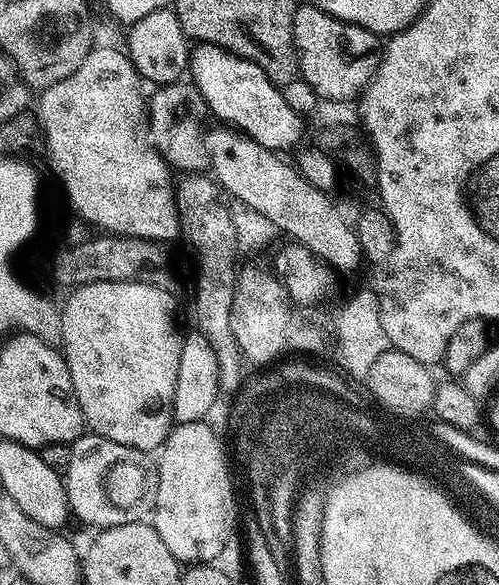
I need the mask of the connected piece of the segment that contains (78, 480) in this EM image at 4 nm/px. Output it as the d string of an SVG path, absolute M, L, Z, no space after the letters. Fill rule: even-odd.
M83 434L69 445L70 457L64 473L66 497L73 519L91 524L94 530L137 524L154 511L158 470L151 453L120 446L103 436Z

